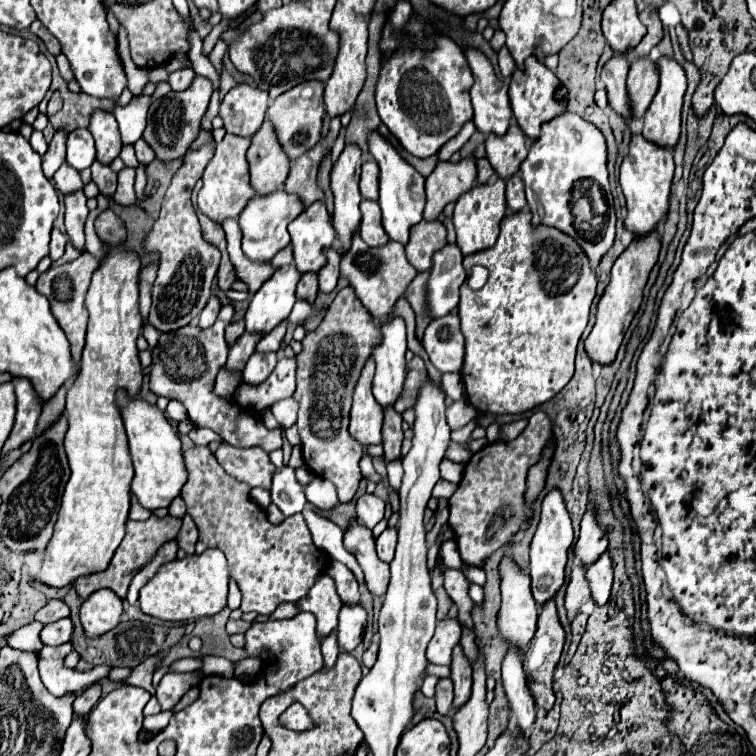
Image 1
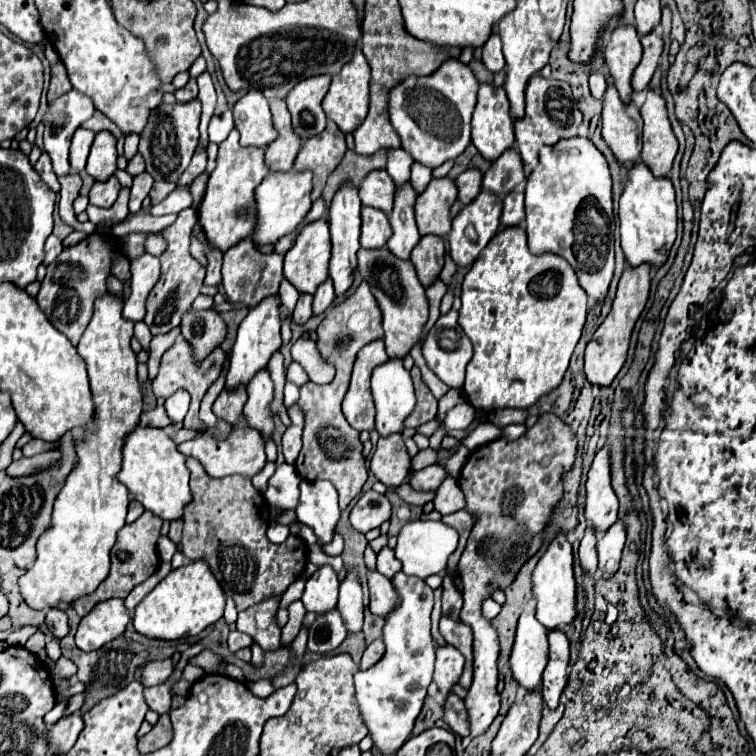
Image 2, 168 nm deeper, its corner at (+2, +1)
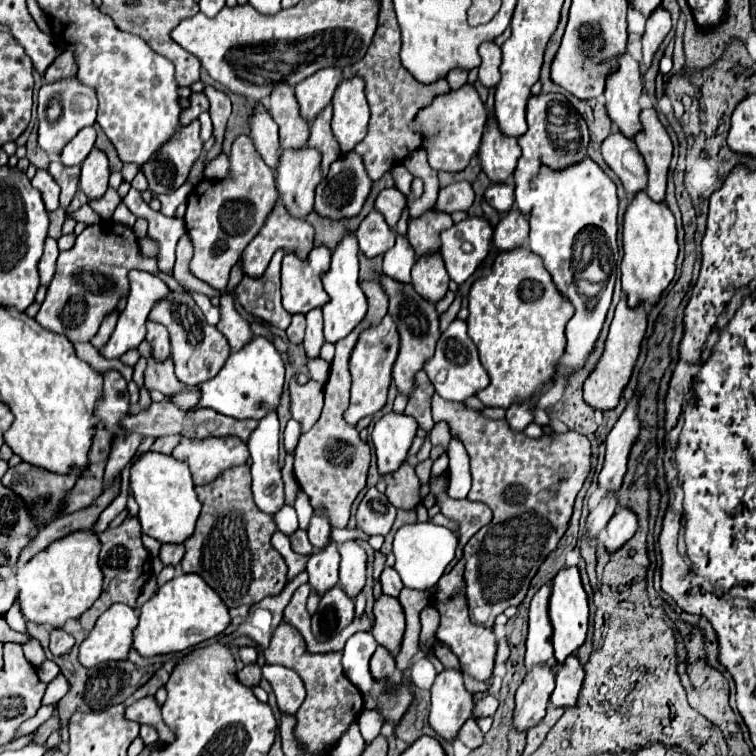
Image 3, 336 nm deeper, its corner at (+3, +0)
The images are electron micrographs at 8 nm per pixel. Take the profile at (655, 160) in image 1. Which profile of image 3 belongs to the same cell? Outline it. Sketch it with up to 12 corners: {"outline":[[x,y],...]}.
{"outline":[[636,192],[622,224],[622,290],[656,304],[676,272],[666,202]]}

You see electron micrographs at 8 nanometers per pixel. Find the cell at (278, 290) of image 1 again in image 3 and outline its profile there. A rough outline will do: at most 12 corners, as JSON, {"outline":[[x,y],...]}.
{"outline":[[264,336],[232,352],[198,406],[260,420],[278,408],[284,360]]}

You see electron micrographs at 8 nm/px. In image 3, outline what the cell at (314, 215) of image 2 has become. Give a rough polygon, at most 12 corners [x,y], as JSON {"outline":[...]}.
{"outline":[[282,256],[260,278],[244,274],[234,294],[248,314],[286,330],[280,298]]}

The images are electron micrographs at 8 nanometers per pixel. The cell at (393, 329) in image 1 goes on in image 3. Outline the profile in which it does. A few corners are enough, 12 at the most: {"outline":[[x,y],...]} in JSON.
{"outline":[[404,412],[384,414],[372,430],[380,474],[394,472],[416,434]]}

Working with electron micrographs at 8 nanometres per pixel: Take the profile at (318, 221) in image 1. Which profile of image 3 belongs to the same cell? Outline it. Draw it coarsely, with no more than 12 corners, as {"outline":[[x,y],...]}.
{"outline":[[314,246],[308,258],[282,260],[282,304],[290,314],[324,306],[320,274],[332,250]]}

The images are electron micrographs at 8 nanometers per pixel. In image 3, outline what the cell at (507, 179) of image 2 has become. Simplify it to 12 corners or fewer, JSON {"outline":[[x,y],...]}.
{"outline":[[496,182],[484,198],[500,214],[514,206],[514,184]]}

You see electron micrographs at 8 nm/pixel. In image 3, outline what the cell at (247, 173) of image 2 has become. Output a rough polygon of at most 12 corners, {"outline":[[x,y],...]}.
{"outline":[[248,136],[230,172],[188,196],[190,270],[220,290],[230,348],[250,324],[226,290],[230,268],[274,210],[274,172]]}

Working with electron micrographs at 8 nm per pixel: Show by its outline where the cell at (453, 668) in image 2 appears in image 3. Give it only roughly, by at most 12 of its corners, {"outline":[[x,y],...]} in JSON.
{"outline":[[446,668],[432,686],[430,726],[446,740],[470,718],[462,672]]}

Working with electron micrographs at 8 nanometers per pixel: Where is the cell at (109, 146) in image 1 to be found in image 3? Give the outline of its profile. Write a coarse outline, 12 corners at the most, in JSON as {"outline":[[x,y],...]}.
{"outline":[[94,148],[82,162],[80,188],[88,198],[104,196],[110,164]]}

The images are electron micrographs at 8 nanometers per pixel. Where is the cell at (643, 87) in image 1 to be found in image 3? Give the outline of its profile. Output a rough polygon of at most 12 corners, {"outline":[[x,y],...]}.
{"outline":[[658,8],[642,36],[642,66],[650,68],[670,32],[670,14]]}

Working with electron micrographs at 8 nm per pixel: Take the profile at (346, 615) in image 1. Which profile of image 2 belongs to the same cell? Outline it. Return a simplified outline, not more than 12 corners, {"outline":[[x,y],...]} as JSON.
{"outline":[[357,571],[341,579],[337,609],[347,631],[363,627],[363,591]]}

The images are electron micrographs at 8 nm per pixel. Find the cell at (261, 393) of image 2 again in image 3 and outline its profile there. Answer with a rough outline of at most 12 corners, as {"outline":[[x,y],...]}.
{"outline":[[274,410],[248,438],[254,502],[266,514],[284,504]]}

